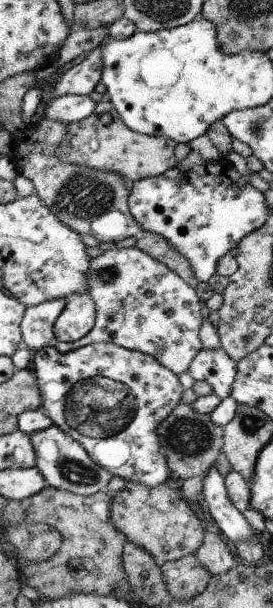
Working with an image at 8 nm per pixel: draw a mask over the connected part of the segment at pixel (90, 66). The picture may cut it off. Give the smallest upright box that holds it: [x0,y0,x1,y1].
[47,43,105,97]

